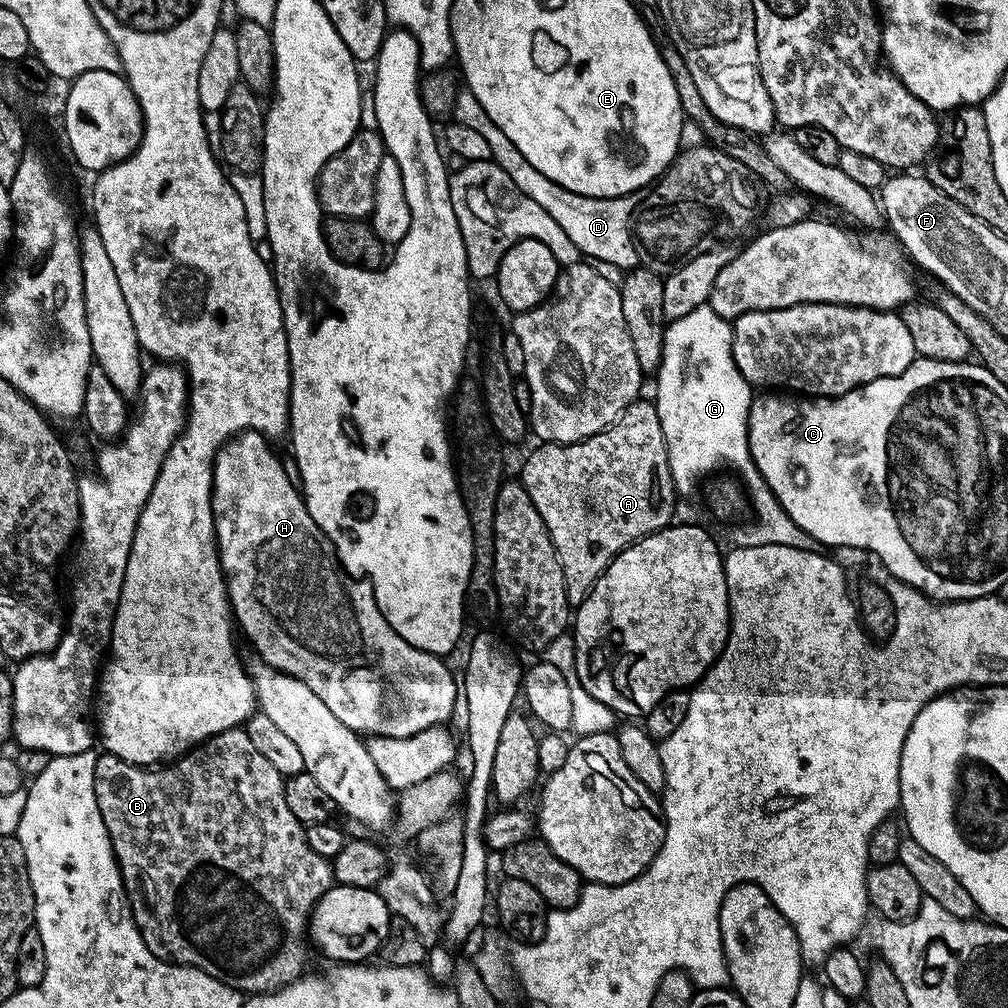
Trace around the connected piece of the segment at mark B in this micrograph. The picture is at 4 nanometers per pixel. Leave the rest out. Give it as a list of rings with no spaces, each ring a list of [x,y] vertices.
[[[243,727],[220,732],[163,766],[148,767],[131,764],[117,756],[97,755],[94,794],[98,798],[98,810],[110,834],[112,849],[124,879],[124,890],[128,894],[128,904],[132,907],[132,917],[140,928],[146,946],[157,958],[202,970],[210,974],[210,978],[218,978],[218,982],[226,982],[226,986],[237,988],[245,994],[276,992],[305,975],[307,968],[304,967],[308,964],[308,948],[310,949],[308,922],[312,919],[312,907],[319,902],[327,888],[333,887],[334,881],[329,857],[315,852],[308,845],[308,836],[304,833],[307,832],[305,825],[300,824],[294,814],[290,814],[290,806],[286,806],[284,781],[285,777],[280,776],[278,770],[274,770],[270,761],[257,750],[254,742],[250,742]]]

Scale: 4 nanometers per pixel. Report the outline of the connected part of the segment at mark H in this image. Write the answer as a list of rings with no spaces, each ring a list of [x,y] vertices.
[[[242,432],[220,447],[216,461],[212,464],[212,514],[216,531],[216,549],[220,552],[220,568],[224,572],[224,585],[228,588],[228,602],[232,605],[232,614],[239,631],[241,628],[245,638],[256,647],[255,655],[259,659],[280,672],[306,682],[306,686],[310,686],[310,690],[314,690],[314,694],[318,694],[318,698],[326,702],[326,707],[334,713],[334,718],[338,718],[342,726],[354,730],[361,737],[410,738],[422,730],[447,725],[452,711],[458,708],[457,677],[456,680],[452,677],[451,670],[444,665],[445,661],[441,657],[418,650],[410,646],[410,642],[403,640],[386,622],[386,618],[377,606],[371,584],[363,578],[350,578],[348,573],[340,567],[334,546],[324,537],[322,530],[314,522],[314,518],[310,518],[308,508],[304,505],[301,489],[294,483],[290,472],[290,477],[288,477],[283,462],[272,453],[268,444],[269,441],[259,432]]]

